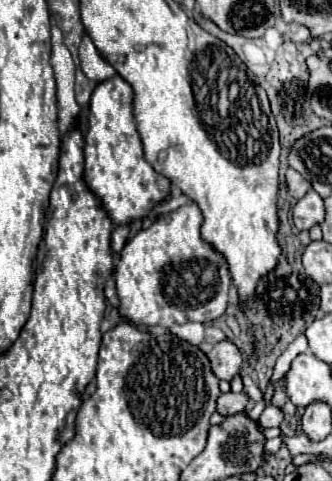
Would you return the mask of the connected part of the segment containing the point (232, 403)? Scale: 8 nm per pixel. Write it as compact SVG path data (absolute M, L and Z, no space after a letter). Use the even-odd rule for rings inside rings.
M223 393L221 397L217 397L217 413L221 415L235 415L239 411L243 411L247 407L249 397L245 393Z

